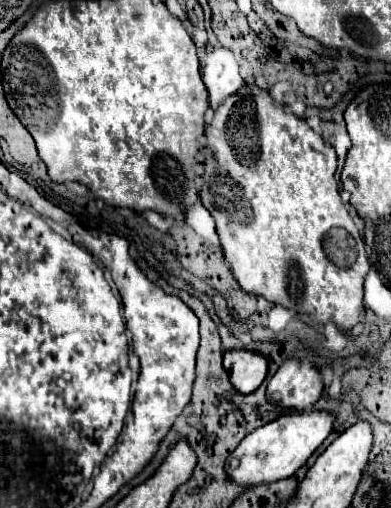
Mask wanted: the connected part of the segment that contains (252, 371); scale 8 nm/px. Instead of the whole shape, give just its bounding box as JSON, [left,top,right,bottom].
[223,349,269,393]

